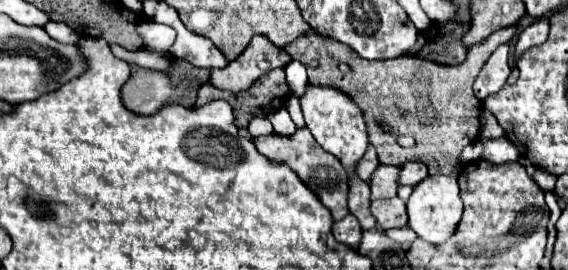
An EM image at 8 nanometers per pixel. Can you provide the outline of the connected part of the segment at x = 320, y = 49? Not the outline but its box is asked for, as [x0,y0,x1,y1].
[285,27,517,175]

